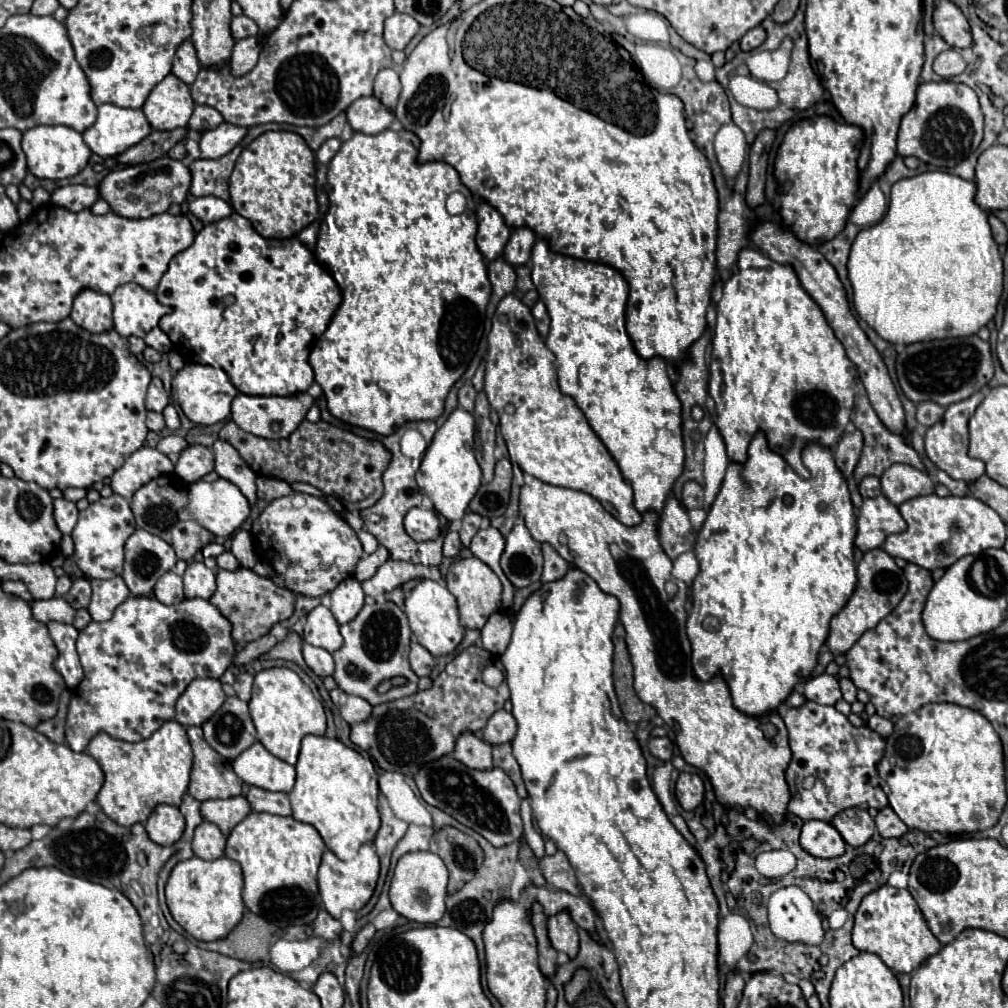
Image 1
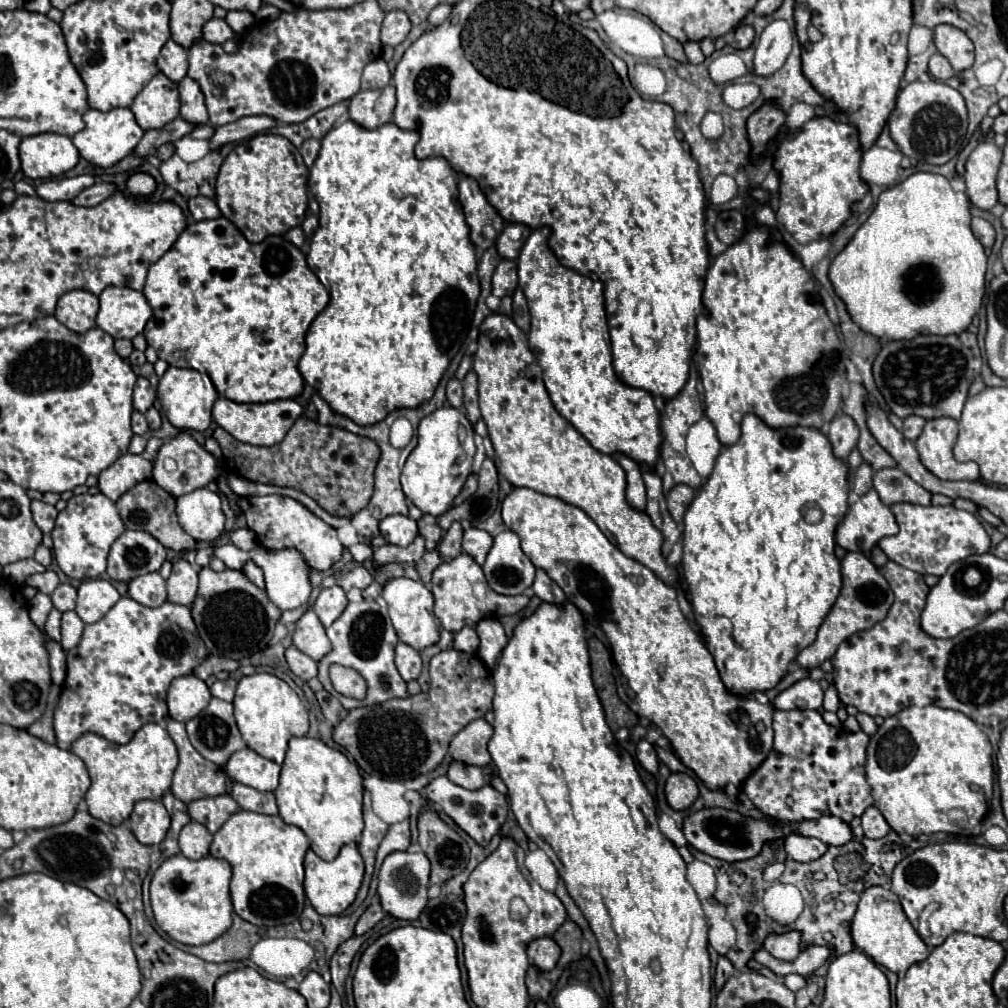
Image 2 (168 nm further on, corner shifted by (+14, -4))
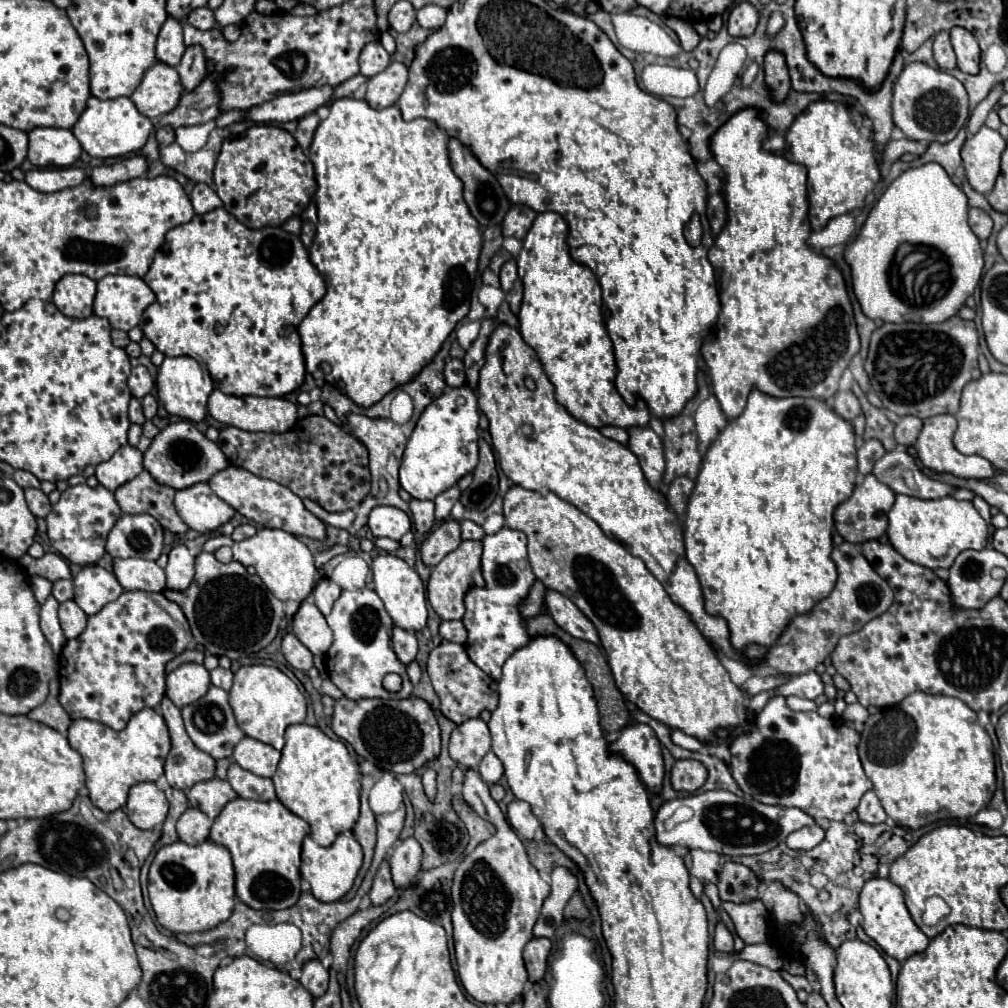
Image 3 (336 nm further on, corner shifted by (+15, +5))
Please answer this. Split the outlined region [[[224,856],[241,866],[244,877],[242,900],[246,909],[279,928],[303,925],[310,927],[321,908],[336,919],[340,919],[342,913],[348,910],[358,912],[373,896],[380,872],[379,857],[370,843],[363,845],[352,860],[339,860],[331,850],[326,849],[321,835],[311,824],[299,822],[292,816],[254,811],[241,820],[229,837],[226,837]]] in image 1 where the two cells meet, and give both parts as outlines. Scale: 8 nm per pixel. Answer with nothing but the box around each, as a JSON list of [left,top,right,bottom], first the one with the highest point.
[[225,812,326,928],[318,844,379,919]]

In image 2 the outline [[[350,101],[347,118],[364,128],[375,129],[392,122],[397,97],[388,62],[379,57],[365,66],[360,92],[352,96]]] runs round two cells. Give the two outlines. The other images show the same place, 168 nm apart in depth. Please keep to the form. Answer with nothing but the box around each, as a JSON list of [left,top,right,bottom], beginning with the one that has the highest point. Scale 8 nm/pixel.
[[360,58,393,89],[347,82,397,129]]

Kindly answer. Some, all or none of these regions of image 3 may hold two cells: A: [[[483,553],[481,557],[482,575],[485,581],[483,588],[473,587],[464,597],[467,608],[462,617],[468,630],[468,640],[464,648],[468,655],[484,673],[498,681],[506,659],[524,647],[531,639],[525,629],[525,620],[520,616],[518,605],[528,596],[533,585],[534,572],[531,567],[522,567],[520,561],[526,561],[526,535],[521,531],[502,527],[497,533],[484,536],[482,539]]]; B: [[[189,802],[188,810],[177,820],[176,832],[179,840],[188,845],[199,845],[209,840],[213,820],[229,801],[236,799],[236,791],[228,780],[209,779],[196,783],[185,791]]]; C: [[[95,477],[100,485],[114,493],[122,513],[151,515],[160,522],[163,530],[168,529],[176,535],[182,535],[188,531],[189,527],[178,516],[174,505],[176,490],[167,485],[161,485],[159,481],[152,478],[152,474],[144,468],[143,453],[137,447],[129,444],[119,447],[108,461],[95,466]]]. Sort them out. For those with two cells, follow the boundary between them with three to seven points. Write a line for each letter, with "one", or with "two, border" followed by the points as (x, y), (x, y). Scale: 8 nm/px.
A: one
B: two, border (189, 806), (199, 808), (212, 820)
C: two, border (144, 469), (121, 484), (113, 492)

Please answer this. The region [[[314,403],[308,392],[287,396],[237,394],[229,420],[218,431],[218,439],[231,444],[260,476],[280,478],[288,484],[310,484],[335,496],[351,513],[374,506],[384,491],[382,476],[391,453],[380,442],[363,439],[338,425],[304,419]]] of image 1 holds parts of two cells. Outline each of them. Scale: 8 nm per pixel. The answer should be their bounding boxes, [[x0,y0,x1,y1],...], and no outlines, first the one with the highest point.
[[229,392,315,440],[218,419,391,513]]

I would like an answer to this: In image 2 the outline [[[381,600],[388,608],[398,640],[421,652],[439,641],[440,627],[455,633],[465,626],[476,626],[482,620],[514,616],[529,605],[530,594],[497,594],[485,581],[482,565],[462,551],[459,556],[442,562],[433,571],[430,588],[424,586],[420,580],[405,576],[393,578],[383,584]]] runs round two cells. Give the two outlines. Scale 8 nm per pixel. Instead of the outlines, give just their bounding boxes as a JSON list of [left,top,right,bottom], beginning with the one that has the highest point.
[[429,551,530,633],[381,576,440,652]]

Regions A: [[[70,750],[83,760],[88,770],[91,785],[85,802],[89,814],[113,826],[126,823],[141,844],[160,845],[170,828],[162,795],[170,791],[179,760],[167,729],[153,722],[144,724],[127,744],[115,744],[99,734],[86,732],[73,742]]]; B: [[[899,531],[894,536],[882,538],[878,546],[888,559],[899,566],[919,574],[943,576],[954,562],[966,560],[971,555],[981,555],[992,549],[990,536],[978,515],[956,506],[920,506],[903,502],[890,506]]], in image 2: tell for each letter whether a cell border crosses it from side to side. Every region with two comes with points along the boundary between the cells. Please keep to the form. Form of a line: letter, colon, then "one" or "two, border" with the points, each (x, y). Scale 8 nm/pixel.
A: two, border (161, 799), (139, 799), (134, 804), (132, 811), (125, 820), (126, 822)
B: one

